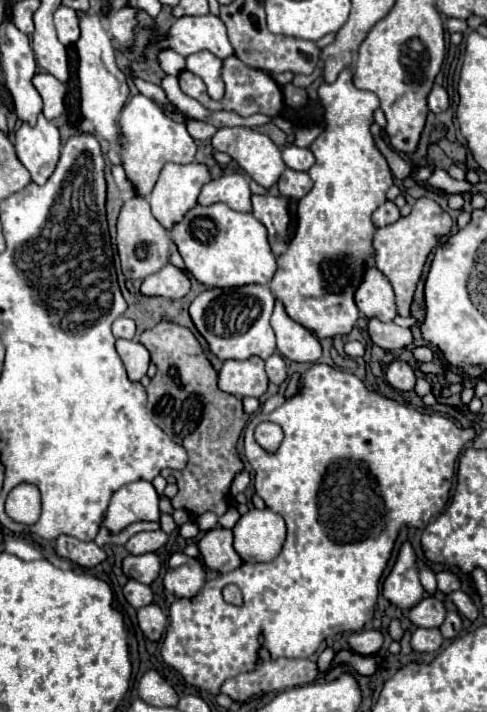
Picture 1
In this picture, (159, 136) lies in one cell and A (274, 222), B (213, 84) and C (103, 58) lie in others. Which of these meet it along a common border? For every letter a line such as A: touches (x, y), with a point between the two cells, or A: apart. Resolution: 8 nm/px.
A: apart
B: apart
C: touches (119, 119)

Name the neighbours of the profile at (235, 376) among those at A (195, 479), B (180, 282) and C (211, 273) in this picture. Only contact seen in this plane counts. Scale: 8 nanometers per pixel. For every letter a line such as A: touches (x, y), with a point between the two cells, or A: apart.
A: touches (225, 391)
B: apart
C: apart

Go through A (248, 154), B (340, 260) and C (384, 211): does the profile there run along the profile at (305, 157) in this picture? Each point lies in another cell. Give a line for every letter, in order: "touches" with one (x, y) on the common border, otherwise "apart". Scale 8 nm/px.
A: touches (282, 158)
B: touches (314, 157)
C: apart

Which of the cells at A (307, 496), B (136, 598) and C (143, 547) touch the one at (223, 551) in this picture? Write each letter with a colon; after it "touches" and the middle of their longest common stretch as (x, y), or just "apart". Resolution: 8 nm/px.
A: touches (233, 569)
B: apart
C: apart

